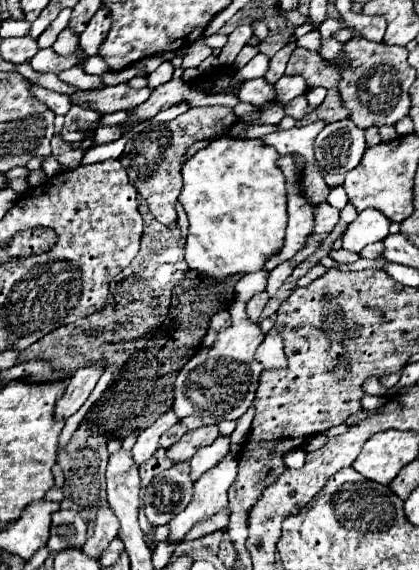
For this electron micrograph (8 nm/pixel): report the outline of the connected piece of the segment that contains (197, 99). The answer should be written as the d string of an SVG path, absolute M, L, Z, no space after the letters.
M174 78L174 80L170 80L170 82L166 82L166 84L158 86L158 88L154 88L152 90L152 96L144 104L128 110L126 112L128 114L128 120L122 122L122 124L118 124L118 128L126 134L138 122L148 120L154 114L158 114L160 110L166 110L166 108L170 108L174 104L184 102L184 100L188 100L190 106L224 104L224 106L230 106L230 108L234 108L240 102L234 94L198 94L198 92L190 90L188 84L182 78Z

